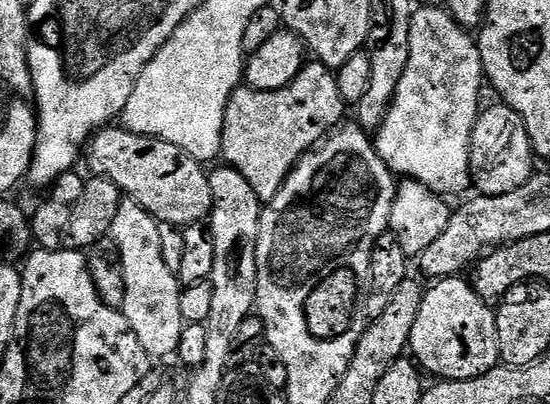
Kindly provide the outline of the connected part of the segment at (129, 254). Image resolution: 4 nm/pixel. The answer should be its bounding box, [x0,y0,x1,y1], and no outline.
[110,200,186,360]

